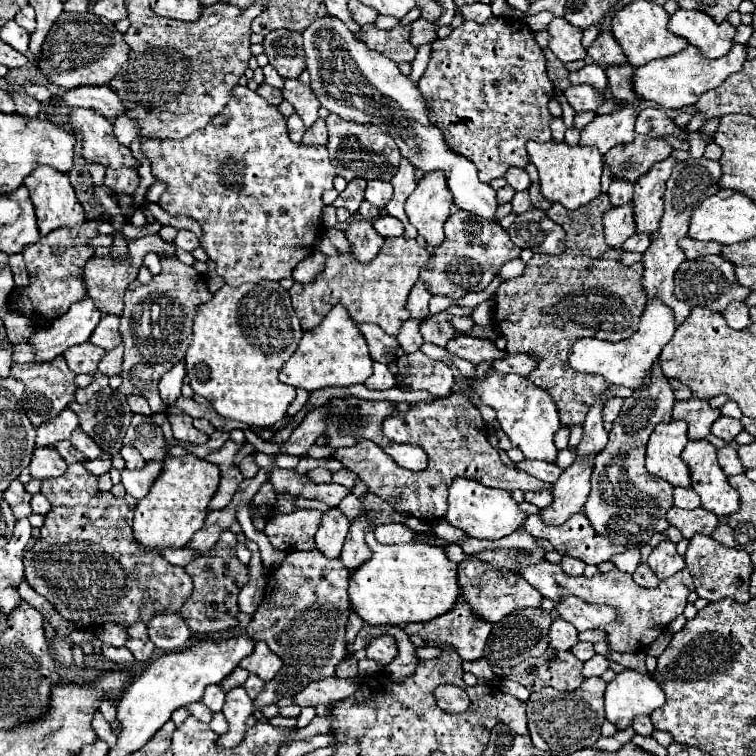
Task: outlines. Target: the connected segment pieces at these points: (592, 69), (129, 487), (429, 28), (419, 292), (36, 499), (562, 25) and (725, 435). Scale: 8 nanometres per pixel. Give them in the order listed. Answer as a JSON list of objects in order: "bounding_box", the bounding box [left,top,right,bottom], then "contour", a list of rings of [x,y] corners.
[{"bounding_box":[569,65,607,93],"contour":[[[587,65],[583,67],[581,71],[577,73],[571,73],[569,75],[571,83],[573,85],[579,85],[579,83],[587,83],[591,85],[597,93],[603,93],[607,89],[607,77],[605,77],[605,69],[599,67],[599,65]]]},{"bounding_box":[121,453,169,499],"contour":[[[169,453],[165,457],[157,457],[157,459],[145,461],[145,467],[137,469],[137,471],[129,471],[129,469],[121,471],[121,483],[123,483],[125,491],[133,499],[143,499],[149,493],[149,489],[155,483],[155,479],[161,475],[163,463],[165,463],[167,457],[169,457]]]},{"bounding_box":[409,19,437,47],"contour":[[[417,19],[415,23],[409,25],[409,29],[411,29],[409,41],[411,41],[411,45],[415,45],[415,47],[435,41],[435,31],[437,31],[437,27],[435,27],[431,21],[427,21],[427,19]]]},{"bounding_box":[407,279,431,317],"contour":[[[419,279],[411,293],[409,293],[409,301],[407,301],[407,309],[411,311],[411,317],[425,317],[429,315],[429,299],[431,299],[431,293],[427,293],[427,285],[423,285],[423,281]]]},{"bounding_box":[31,493,51,515],"contour":[[[37,493],[37,495],[33,495],[31,507],[33,507],[33,513],[41,513],[41,515],[45,515],[45,513],[51,509],[51,503],[49,503],[41,493]]]},{"bounding_box":[547,17,587,63],"contour":[[[555,17],[547,29],[549,29],[549,49],[555,53],[557,59],[569,63],[587,57],[581,45],[583,29],[571,27],[563,17]]]},{"bounding_box":[711,417,743,441],"contour":[[[719,417],[713,427],[711,427],[711,433],[723,441],[733,441],[733,437],[737,433],[743,431],[743,425],[739,419],[731,419],[731,417]]]}]

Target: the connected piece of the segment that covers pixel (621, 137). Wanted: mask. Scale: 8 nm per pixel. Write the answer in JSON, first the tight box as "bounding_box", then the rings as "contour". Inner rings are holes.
{"bounding_box":[579,107,637,155],"contour":[[[623,107],[611,115],[597,115],[587,127],[583,127],[579,145],[597,147],[599,153],[605,155],[611,147],[629,143],[633,139],[635,119],[637,111],[631,107]]]}

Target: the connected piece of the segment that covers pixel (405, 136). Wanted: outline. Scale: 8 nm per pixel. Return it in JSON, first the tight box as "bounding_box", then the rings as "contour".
{"bounding_box":[303,15,495,221],"contour":[[[329,15],[313,21],[309,29],[303,31],[303,39],[311,89],[317,95],[321,107],[339,115],[341,119],[353,123],[371,123],[381,127],[385,133],[391,133],[401,151],[401,157],[407,159],[413,167],[421,169],[423,173],[445,173],[447,187],[453,193],[455,205],[459,209],[489,221],[495,219],[495,189],[489,183],[479,181],[477,169],[467,157],[447,147],[441,131],[429,121],[427,103],[417,85],[409,77],[401,75],[395,61],[381,53],[369,51],[361,39],[353,37],[343,21],[337,21]]]}

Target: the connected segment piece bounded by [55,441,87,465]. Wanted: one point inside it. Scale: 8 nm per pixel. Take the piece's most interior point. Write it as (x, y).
(66, 450)

